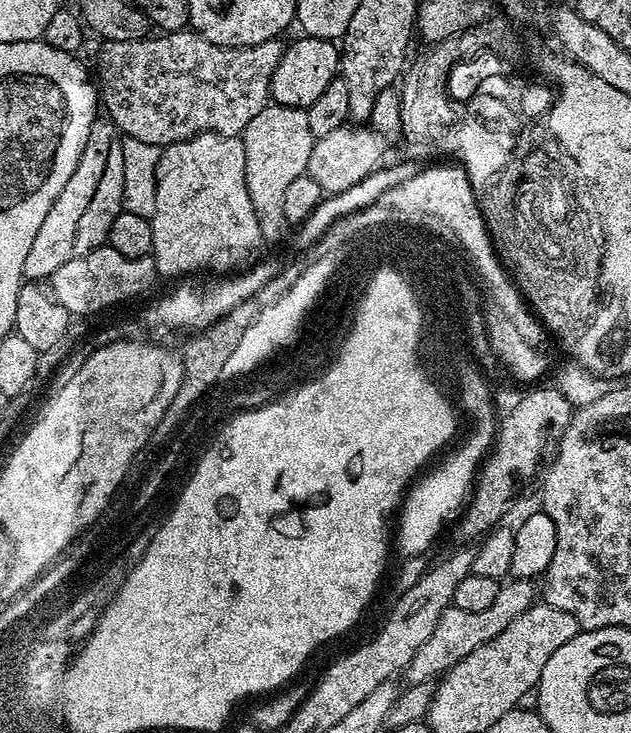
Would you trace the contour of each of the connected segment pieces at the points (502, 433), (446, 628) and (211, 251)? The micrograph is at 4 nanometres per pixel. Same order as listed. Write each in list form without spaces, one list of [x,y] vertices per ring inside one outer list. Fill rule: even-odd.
[[[555,386],[548,388],[533,387],[508,413],[498,420],[496,437],[491,451],[484,457],[479,467],[474,491],[466,505],[466,511],[455,525],[456,536],[460,542],[476,542],[488,535],[508,512],[512,504],[512,479],[528,480],[540,464],[544,452],[544,439],[548,436],[551,424],[563,426],[572,418],[574,405],[571,404]]]
[[[512,578],[501,587],[498,598],[494,598],[494,603],[487,610],[478,610],[474,614],[471,610],[458,610],[454,606],[448,608],[442,614],[442,618],[438,618],[438,626],[434,626],[430,638],[426,638],[422,646],[418,646],[418,654],[414,654],[411,664],[406,669],[407,683],[427,684],[443,676],[458,662],[462,662],[466,654],[474,654],[478,646],[490,642],[490,638],[496,638],[502,630],[506,630],[506,626],[510,626],[510,622],[514,622],[518,614],[531,608],[537,600],[538,588],[533,581]]]
[[[203,132],[177,144],[169,144],[161,151],[160,165],[156,168],[156,205],[150,217],[152,221],[152,251],[156,270],[161,277],[180,276],[183,272],[203,274],[239,274],[261,259],[260,251],[266,248],[262,230],[258,230],[258,214],[254,214],[254,202],[250,202],[250,190],[246,190],[246,150],[240,136],[223,136],[217,132]]]

